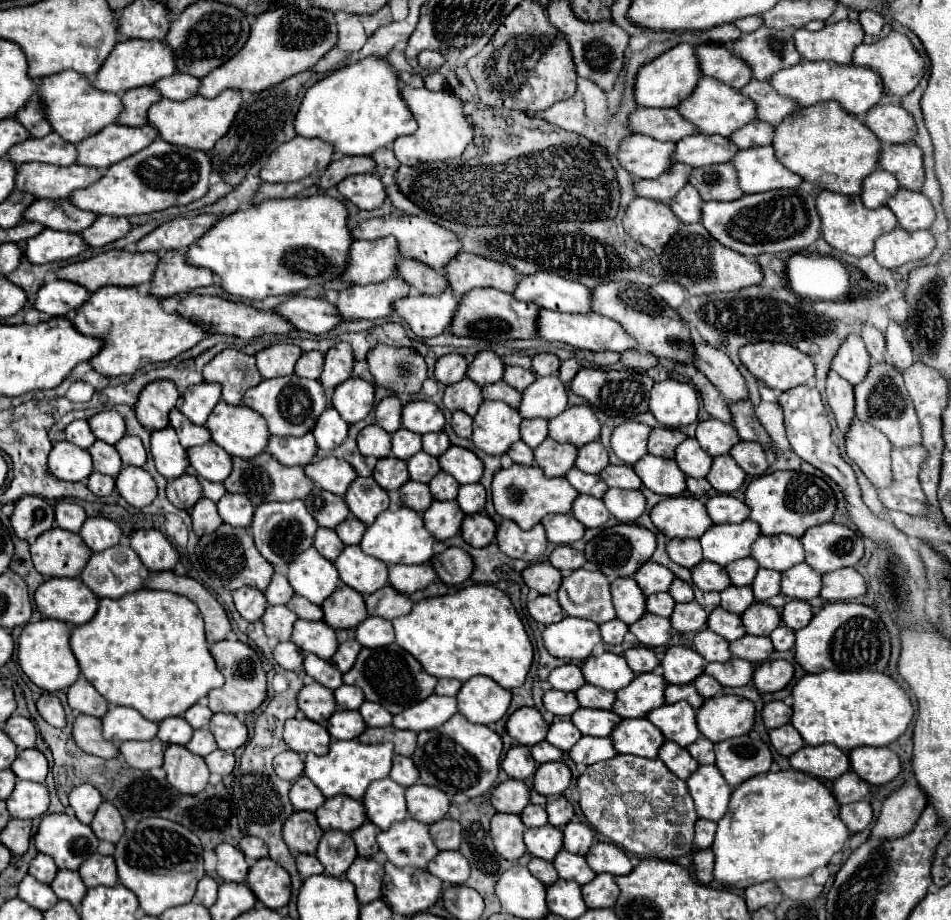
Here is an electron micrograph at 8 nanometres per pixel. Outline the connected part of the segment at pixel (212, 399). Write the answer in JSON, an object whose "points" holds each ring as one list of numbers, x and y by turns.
{"points":[[200,382,196,386,190,386,184,392,184,404,182,404,182,414,198,424,204,426,206,418,210,416,210,412,214,410,214,406,220,400,220,386,218,384,208,384,208,382]]}

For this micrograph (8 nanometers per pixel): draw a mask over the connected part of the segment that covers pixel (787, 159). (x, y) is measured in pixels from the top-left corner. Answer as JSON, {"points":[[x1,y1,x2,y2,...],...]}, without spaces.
{"points":[[818,102,810,108,802,108,798,114,786,116,778,124,774,148,778,160,804,180,852,196,862,192,864,178,878,168,882,142,878,142,878,136,874,136,860,118,846,112,838,102]]}

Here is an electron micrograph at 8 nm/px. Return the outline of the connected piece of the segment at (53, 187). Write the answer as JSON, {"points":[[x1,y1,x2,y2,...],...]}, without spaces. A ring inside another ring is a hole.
{"points":[[26,162,18,166,16,188,22,192,30,192,36,198,70,198,74,190,84,186,92,186,102,178,98,168,74,164,74,166,56,166,42,162]]}

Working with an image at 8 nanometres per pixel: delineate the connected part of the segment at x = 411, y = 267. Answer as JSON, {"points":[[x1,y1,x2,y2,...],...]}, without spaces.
{"points":[[404,258,398,264,398,274,420,294,430,294,430,296,438,296,444,290,448,290,448,280,446,280,446,272,444,270,436,270,426,266,420,260,414,258]]}

